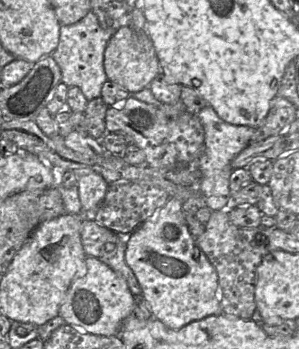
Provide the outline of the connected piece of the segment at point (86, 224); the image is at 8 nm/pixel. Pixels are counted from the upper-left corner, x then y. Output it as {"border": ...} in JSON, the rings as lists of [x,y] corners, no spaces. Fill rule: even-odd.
{"border":[[[89,219],[83,222],[80,235],[87,256],[99,258],[106,264],[114,256],[119,235],[111,229]]]}

